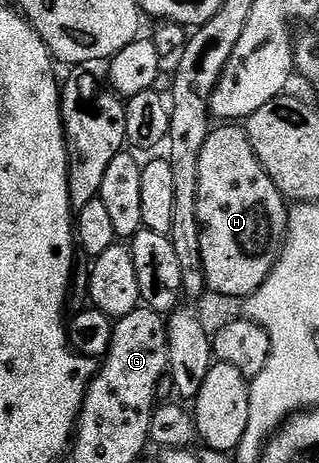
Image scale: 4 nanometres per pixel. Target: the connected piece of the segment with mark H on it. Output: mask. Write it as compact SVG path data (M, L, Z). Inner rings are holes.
M221 124L210 129L207 144L199 156L199 192L197 193L197 215L201 225L201 251L205 284L210 291L225 298L244 300L252 296L267 280L285 246L285 233L289 227L290 207L279 188L267 176L263 164L255 156L244 129L237 124Z

